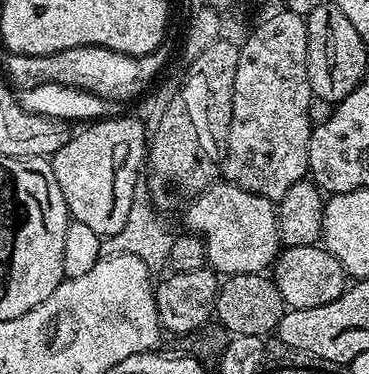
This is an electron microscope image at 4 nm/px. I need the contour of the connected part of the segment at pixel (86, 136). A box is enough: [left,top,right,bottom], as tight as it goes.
[49,115,148,238]

